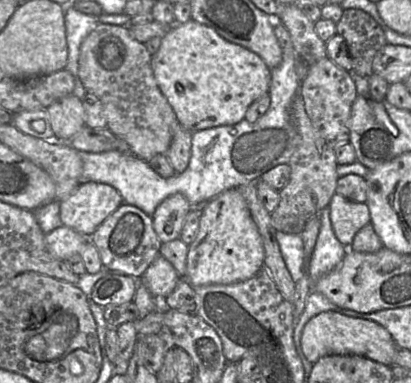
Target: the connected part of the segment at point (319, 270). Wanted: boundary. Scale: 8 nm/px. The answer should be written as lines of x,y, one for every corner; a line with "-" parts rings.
328,206
322,209
319,213
321,220
321,227
315,242
315,247
308,267
308,273
313,283
313,289
314,289
314,283
320,277
329,273
340,264
340,262
343,260
346,252
349,249
349,247
341,244
339,240
336,238
332,228
329,213
330,211

